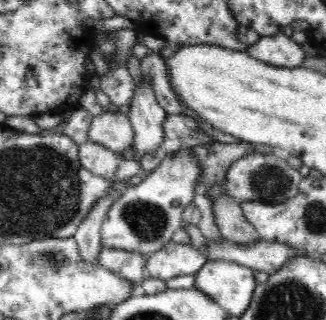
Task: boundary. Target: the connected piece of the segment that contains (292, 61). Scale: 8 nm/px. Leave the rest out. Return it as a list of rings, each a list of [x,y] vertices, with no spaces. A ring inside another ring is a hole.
[[[284,34],[262,36],[254,44],[249,45],[246,54],[276,67],[298,67],[306,59],[306,53],[301,45]]]

